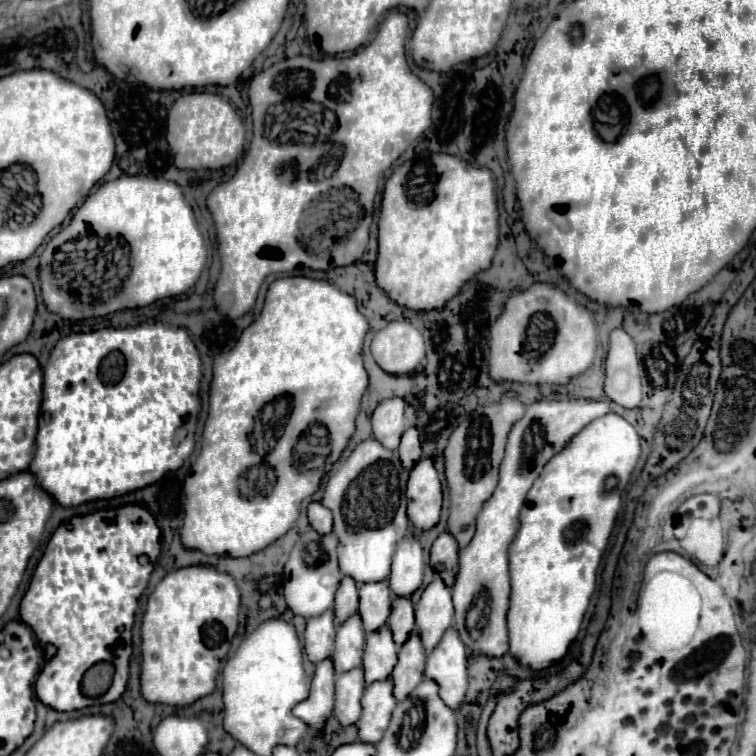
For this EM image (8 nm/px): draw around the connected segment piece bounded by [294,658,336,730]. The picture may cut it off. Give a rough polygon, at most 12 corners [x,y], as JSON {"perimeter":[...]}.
{"perimeter":[[332,658],[316,664],[312,696],[294,714],[322,728],[334,710]]}

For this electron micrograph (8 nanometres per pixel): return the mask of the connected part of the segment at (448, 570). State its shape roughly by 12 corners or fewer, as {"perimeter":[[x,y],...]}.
{"perimeter":[[442,532],[430,550],[430,566],[452,586],[458,542]]}

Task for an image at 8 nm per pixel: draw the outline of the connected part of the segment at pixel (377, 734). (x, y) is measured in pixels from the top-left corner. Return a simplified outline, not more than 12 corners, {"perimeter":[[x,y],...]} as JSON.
{"perimeter":[[392,678],[366,686],[356,722],[362,742],[376,744],[392,718]]}

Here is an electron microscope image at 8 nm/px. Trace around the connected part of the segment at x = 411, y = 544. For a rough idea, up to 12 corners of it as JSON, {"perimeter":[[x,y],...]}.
{"perimeter":[[418,536],[400,540],[390,584],[412,596],[422,584],[424,554]]}

